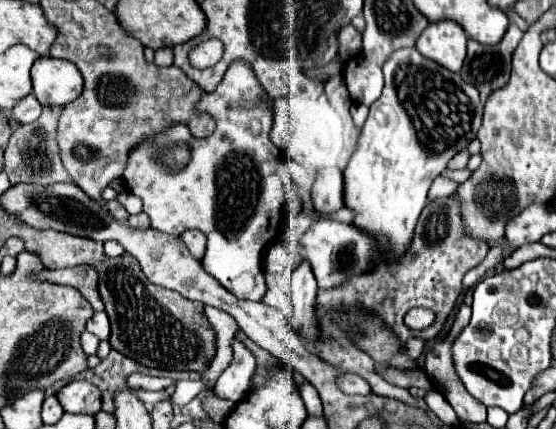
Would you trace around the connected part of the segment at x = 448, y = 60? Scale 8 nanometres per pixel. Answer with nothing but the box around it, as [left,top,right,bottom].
[416,21,468,73]

